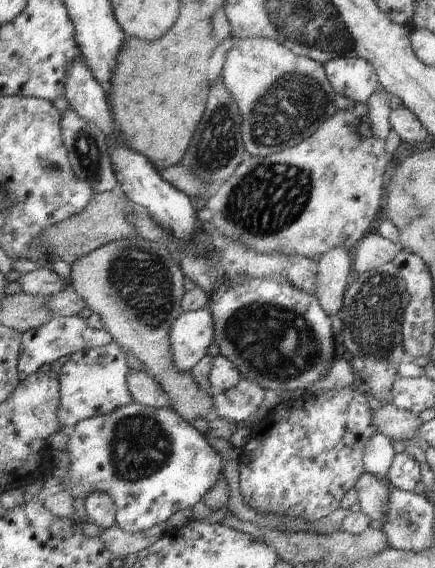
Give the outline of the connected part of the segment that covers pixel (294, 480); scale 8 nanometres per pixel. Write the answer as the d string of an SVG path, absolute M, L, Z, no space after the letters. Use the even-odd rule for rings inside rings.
M347 386L331 390L322 396L307 395L301 400L281 404L271 410L260 422L251 426L250 439L239 455L240 492L243 502L259 512L273 512L295 516L302 522L317 522L341 508L343 498L355 489L366 470L366 448L378 434L374 423L374 403L368 393Z

